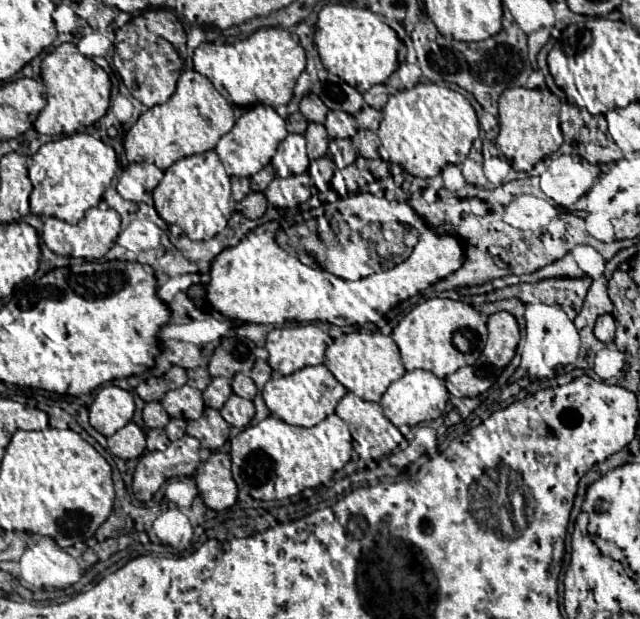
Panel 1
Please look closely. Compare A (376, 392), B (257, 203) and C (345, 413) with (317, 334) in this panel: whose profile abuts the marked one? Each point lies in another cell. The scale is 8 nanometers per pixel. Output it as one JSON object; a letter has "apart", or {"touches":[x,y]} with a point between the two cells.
{"A":{"touches":[324,352]},"B":"apart","C":"apart"}

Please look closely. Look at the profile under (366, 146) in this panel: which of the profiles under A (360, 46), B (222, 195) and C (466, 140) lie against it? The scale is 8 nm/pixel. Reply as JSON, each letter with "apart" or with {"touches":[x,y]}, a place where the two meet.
{"A":"apart","B":"apart","C":{"touches":[379,145]}}

